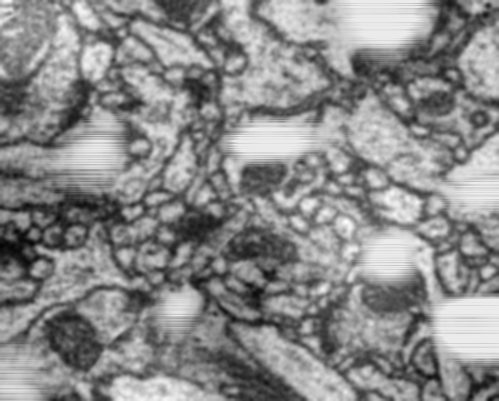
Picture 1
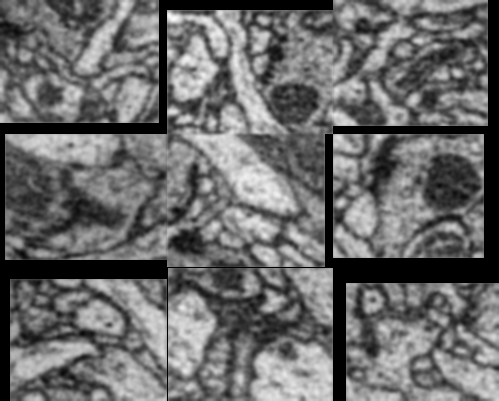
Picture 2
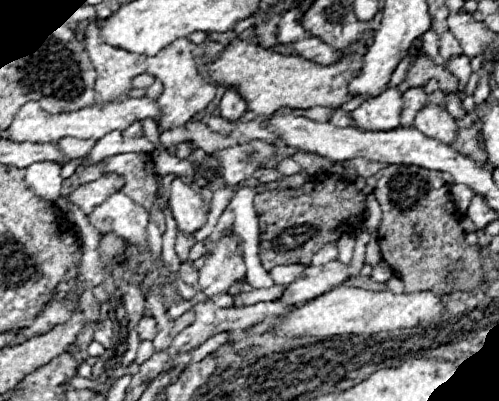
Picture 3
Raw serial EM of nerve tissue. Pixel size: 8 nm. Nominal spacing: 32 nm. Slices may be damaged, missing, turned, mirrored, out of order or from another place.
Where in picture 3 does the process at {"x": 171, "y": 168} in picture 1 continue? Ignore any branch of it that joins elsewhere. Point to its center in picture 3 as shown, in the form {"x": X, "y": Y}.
{"x": 189, "y": 211}

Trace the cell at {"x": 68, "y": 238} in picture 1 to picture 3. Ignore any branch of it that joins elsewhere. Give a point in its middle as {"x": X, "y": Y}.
{"x": 147, "y": 333}

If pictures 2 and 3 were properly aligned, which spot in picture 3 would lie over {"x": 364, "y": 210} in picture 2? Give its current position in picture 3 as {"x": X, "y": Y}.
{"x": 46, "y": 184}

